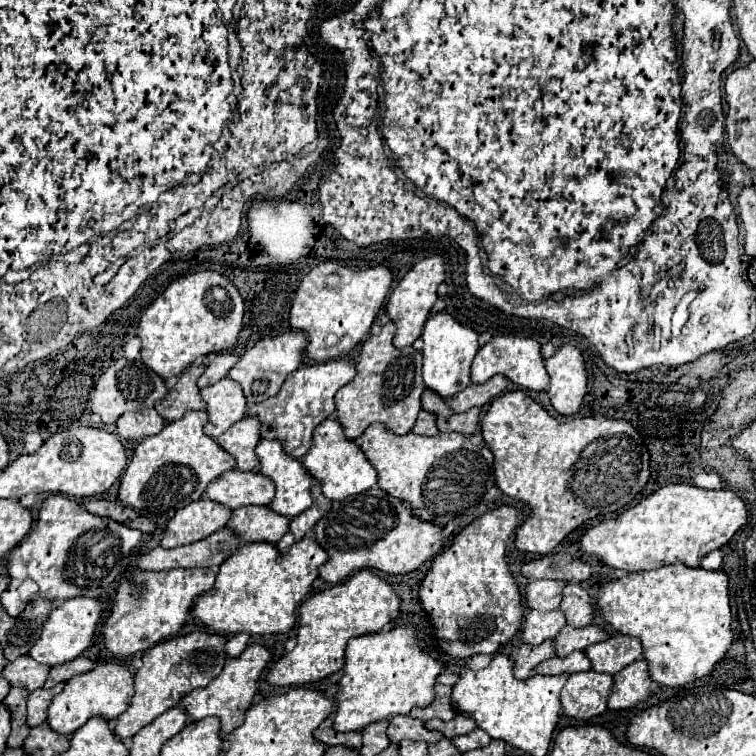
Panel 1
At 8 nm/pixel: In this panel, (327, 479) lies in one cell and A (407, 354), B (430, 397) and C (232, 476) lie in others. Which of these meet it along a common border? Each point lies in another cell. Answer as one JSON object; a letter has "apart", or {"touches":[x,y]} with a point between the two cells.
{"A":{"touches":[343,429]},"B":"apart","C":"apart"}

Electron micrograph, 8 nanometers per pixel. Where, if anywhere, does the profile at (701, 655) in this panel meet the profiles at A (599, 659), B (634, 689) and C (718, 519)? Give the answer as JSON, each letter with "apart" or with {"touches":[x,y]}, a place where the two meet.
{"A":{"touches":[634,636]},"B":{"touches":[649,671]},"C":{"touches":[665,565]}}

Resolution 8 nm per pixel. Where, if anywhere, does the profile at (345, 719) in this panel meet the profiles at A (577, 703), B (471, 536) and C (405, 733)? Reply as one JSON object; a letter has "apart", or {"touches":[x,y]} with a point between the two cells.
{"A":"apart","B":{"touches":[434,640]},"C":{"touches":[399,713]}}

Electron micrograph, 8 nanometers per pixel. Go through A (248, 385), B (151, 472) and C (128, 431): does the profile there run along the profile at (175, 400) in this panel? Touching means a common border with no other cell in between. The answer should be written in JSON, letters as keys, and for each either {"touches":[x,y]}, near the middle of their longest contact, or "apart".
{"A":"apart","B":{"touches":[185,413]},"C":{"touches":[159,414]}}

